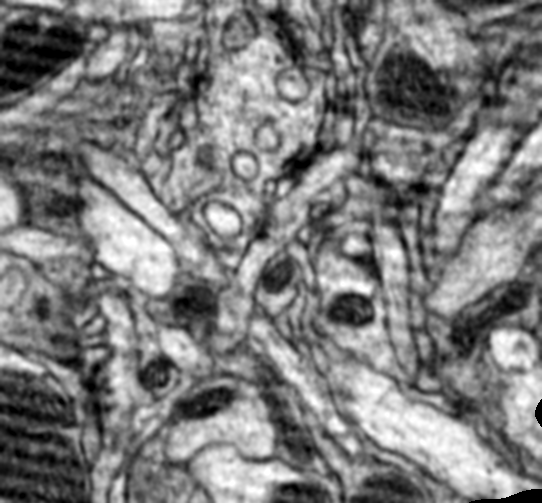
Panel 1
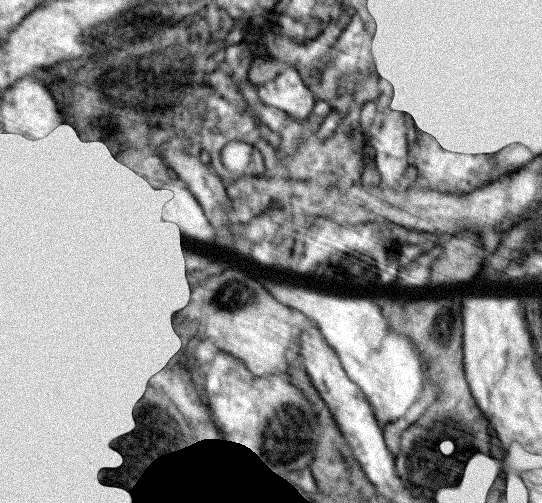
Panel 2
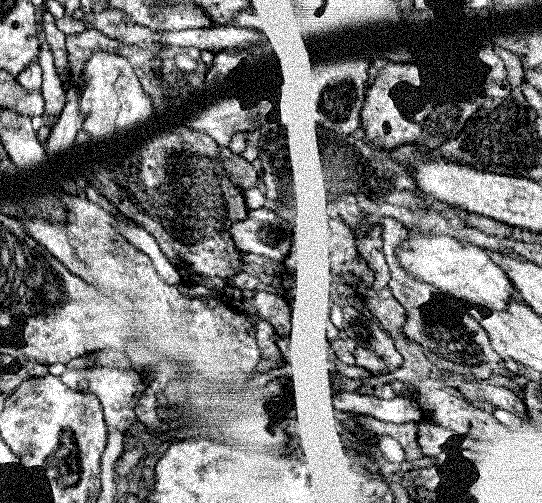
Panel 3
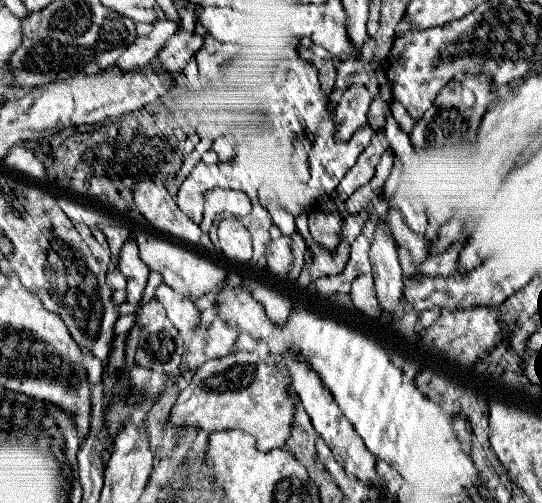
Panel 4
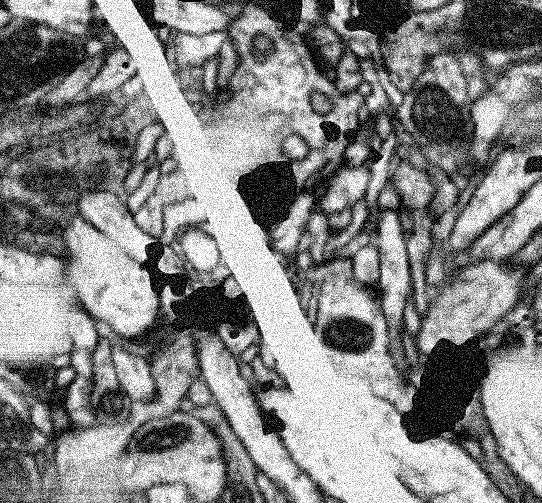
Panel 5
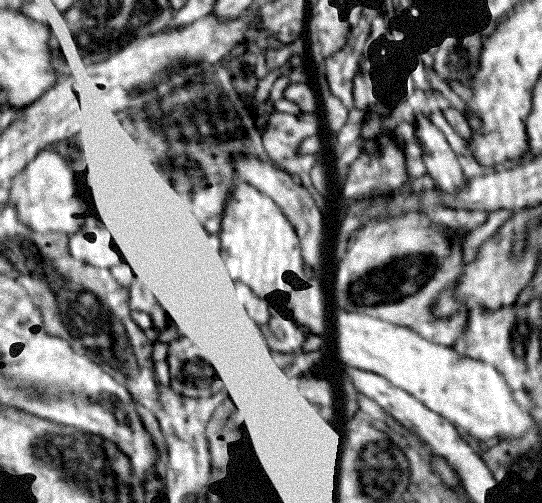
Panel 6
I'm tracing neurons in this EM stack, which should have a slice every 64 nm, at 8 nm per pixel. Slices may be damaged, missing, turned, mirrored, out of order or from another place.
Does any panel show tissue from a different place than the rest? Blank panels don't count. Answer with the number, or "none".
3

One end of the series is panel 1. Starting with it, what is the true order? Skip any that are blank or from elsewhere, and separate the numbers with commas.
1, 5, 4, 6, 2

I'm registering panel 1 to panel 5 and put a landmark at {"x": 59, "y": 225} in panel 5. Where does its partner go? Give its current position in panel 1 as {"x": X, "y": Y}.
{"x": 85, "y": 204}

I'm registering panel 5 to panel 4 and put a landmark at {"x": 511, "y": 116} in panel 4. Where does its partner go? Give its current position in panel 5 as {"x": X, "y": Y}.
{"x": 494, "y": 101}

